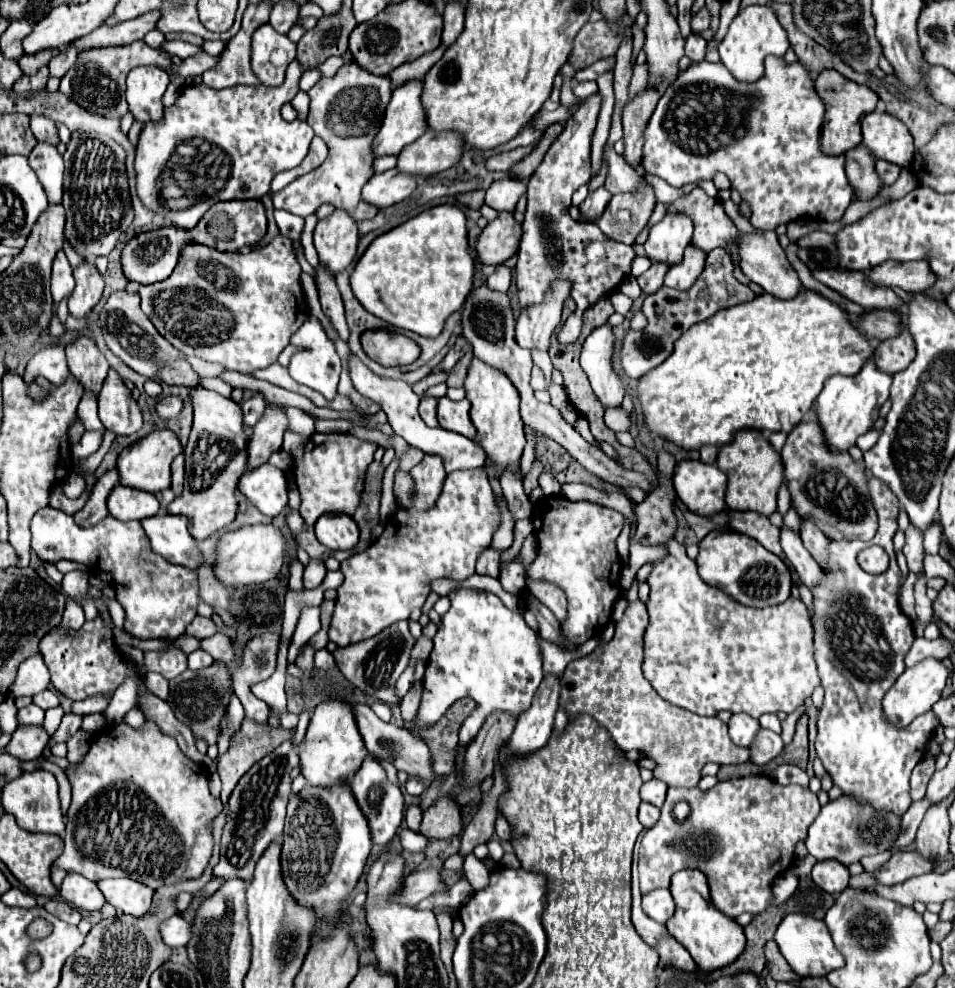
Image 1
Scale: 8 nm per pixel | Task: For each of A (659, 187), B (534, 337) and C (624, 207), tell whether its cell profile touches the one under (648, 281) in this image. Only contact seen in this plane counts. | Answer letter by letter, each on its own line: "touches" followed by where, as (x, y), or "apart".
A: apart
B: apart
C: apart

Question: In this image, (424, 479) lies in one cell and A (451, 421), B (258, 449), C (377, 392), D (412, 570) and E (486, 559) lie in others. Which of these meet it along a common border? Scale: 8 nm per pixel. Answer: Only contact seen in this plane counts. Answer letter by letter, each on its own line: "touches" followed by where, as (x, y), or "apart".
A: apart
B: apart
C: touches (438, 456)
D: touches (416, 492)
E: apart

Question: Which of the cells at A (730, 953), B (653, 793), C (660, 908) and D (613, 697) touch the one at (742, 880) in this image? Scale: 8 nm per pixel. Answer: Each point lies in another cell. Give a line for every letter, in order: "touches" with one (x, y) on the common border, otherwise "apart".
A: touches (708, 889)
B: touches (665, 797)
C: touches (655, 888)
D: touches (682, 786)

